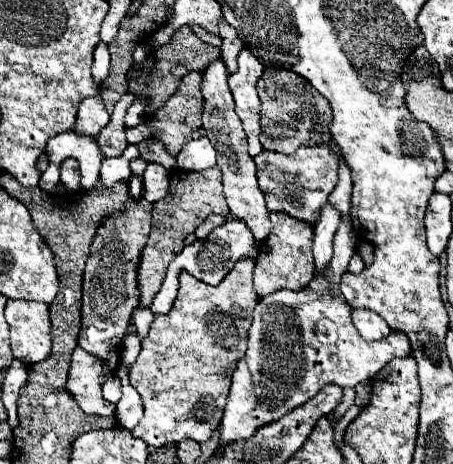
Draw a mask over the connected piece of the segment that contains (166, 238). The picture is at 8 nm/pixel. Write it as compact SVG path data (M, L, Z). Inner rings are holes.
M218 165L198 173L184 173L174 169L170 175L170 187L162 201L154 203L154 215L152 215L152 233L148 237L148 243L140 255L138 263L138 291L140 299L136 307L150 307L154 295L158 293L166 267L174 261L174 257L184 249L184 239L194 233L194 229L208 217L208 215L230 215L230 209L226 207L226 197L222 191L222 173Z

